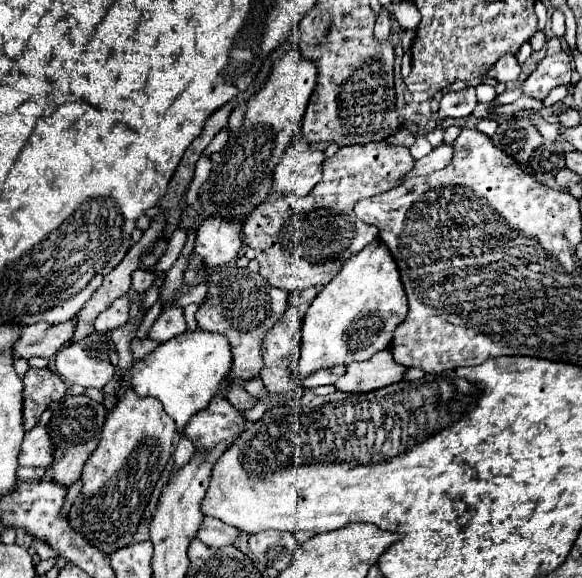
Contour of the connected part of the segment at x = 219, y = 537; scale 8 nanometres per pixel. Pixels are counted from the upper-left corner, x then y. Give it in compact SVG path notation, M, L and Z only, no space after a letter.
M205 517L203 525L197 533L197 539L211 547L223 547L223 545L231 545L237 539L237 535L239 535L239 531L235 527L229 527L213 517Z

